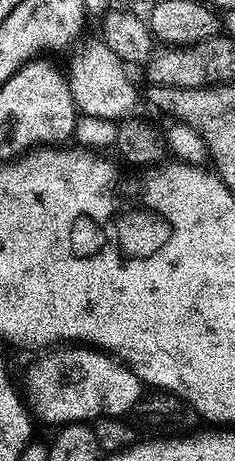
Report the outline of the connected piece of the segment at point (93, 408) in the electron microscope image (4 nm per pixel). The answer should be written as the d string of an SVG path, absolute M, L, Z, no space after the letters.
M59 346L54 350L44 351L40 356L43 357L33 361L31 369L27 372L27 392L25 388L25 394L29 399L30 411L36 417L39 415L47 424L62 426L94 422L103 416L123 418L128 415L126 412L134 413L139 401L144 399L145 385L138 374L116 359L114 355L95 346Z

